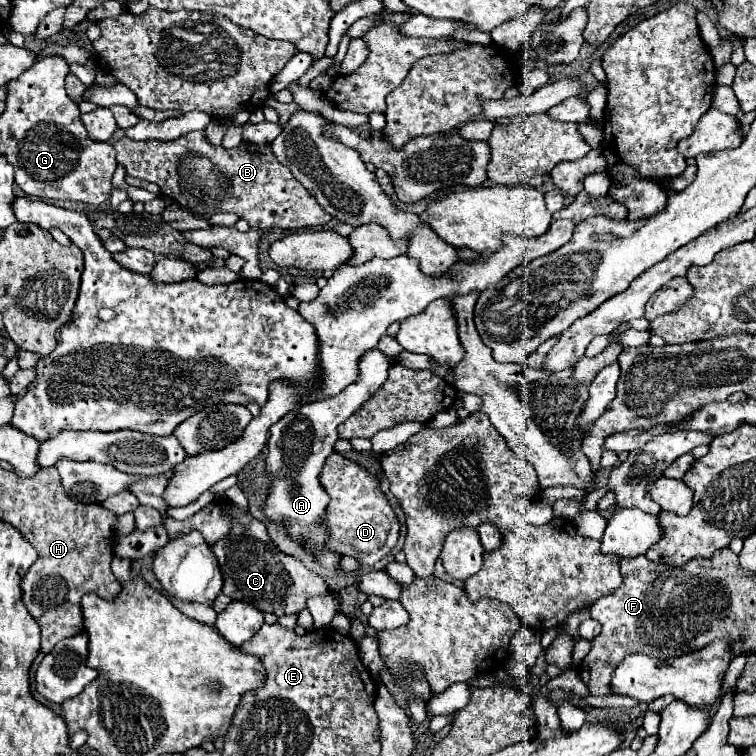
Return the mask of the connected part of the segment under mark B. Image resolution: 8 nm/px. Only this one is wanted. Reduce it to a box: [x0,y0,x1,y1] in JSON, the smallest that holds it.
[114,130,332,230]

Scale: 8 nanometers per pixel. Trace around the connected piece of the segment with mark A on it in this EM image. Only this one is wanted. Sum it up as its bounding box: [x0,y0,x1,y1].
[264,348,392,572]

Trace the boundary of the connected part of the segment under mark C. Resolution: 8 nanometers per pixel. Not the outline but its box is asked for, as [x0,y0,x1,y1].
[212,502,328,616]

